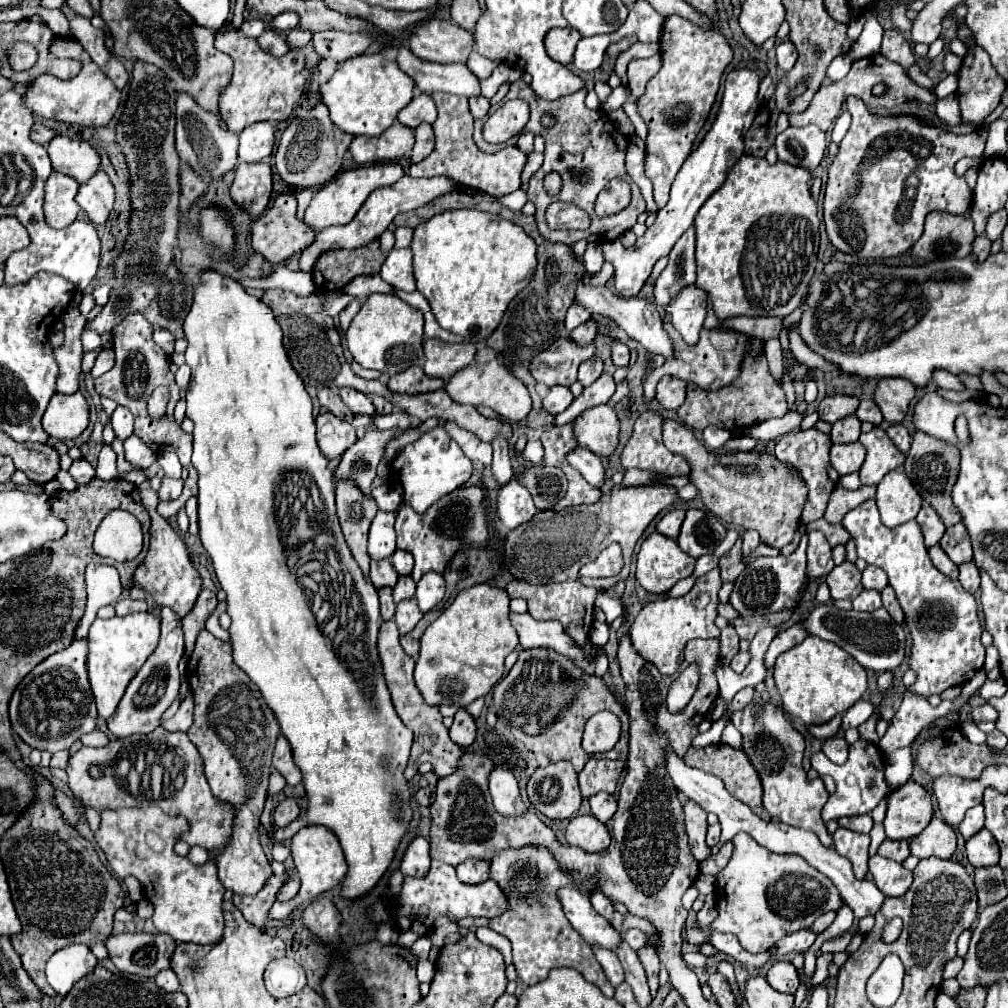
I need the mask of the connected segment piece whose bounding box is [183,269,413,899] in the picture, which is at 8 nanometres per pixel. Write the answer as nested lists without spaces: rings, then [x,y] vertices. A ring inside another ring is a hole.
[[[205,269],[197,277],[195,285],[195,295],[193,295],[193,305],[191,311],[185,319],[183,325],[185,339],[187,339],[187,351],[185,359],[187,365],[191,367],[191,383],[187,387],[187,417],[195,423],[193,429],[193,467],[199,473],[199,537],[213,559],[215,575],[227,593],[227,613],[231,615],[231,641],[233,641],[233,661],[251,677],[251,681],[261,689],[267,705],[273,709],[283,735],[289,739],[291,749],[293,749],[293,759],[295,765],[303,773],[303,783],[305,791],[309,797],[309,811],[305,817],[295,819],[291,825],[277,829],[269,835],[269,839],[281,843],[283,839],[291,839],[301,827],[305,825],[325,825],[333,829],[341,841],[341,847],[345,851],[349,871],[343,883],[343,895],[347,899],[355,899],[365,895],[369,889],[375,887],[375,883],[381,879],[381,875],[387,871],[393,851],[399,845],[407,823],[411,819],[411,791],[409,783],[403,777],[403,769],[409,759],[409,749],[413,743],[413,731],[401,723],[397,717],[389,691],[385,687],[381,663],[377,657],[377,629],[381,623],[379,615],[379,601],[377,601],[377,591],[369,583],[367,577],[363,577],[361,569],[351,557],[351,551],[345,545],[337,513],[335,513],[335,493],[333,493],[333,473],[327,467],[327,459],[321,455],[317,443],[315,443],[315,419],[313,419],[313,403],[309,393],[305,391],[305,385],[301,383],[301,377],[293,371],[293,365],[289,363],[289,355],[283,347],[283,331],[281,325],[277,323],[275,315],[269,311],[261,299],[249,295],[245,287],[231,279],[225,277],[213,269]],[[299,583],[319,583],[313,591],[313,597],[309,597],[309,589],[305,593],[303,585]],[[311,599],[327,599],[323,605],[313,607]]]

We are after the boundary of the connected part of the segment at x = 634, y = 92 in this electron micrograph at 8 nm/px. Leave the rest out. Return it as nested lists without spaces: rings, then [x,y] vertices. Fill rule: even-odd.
[[[653,55],[647,59],[633,59],[627,67],[627,79],[631,87],[631,97],[639,97],[645,91],[647,81],[661,69],[661,55]]]

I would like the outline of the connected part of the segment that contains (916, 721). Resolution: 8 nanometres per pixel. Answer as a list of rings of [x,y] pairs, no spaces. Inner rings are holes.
[[[979,671],[977,677],[973,677],[971,681],[967,681],[961,687],[961,695],[957,699],[941,701],[939,707],[931,707],[925,699],[915,697],[907,691],[899,711],[895,713],[895,717],[891,719],[891,723],[887,727],[887,733],[879,741],[879,749],[885,755],[891,755],[893,751],[897,751],[901,747],[909,747],[911,741],[915,741],[915,737],[921,733],[921,729],[925,725],[929,725],[937,717],[945,717],[951,711],[957,711],[963,703],[967,703],[969,697],[975,691],[979,691],[979,687],[985,683],[985,679],[987,679],[985,671]]]

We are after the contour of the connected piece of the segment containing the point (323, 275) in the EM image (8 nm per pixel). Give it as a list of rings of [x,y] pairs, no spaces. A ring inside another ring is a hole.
[[[377,241],[351,251],[325,251],[313,267],[313,281],[321,291],[339,291],[357,275],[377,275],[383,259]]]

